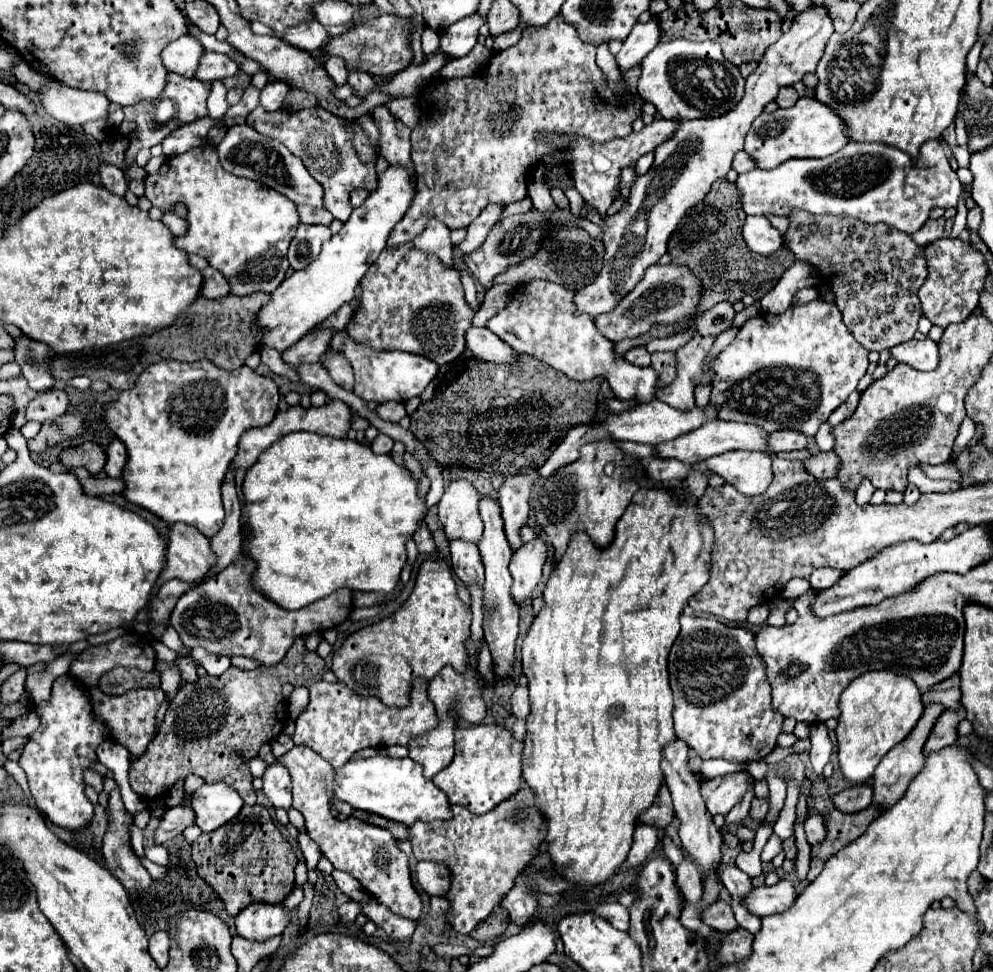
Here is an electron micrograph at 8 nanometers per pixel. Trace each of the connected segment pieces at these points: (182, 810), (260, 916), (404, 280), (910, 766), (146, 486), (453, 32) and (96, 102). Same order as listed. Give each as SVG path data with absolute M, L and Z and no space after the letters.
M189 806L167 808L161 816L159 828L155 830L155 844L165 844L167 840L179 836L187 826L193 824L193 812Z
M251 904L235 918L237 934L245 940L265 942L285 930L291 914L281 904Z
M413 242L387 248L371 264L359 288L357 310L347 322L347 334L357 344L367 344L373 350L419 354L439 366L463 354L465 332L475 314L465 302L459 272L445 266L435 254L417 250Z
M929 704L929 706L925 706L923 716L915 724L915 728L909 732L909 736L883 756L883 760L879 762L879 766L877 766L875 774L873 774L873 794L875 794L873 802L875 804L881 804L883 808L889 808L889 806L893 806L905 794L909 782L915 778L915 774L919 772L919 768L923 768L923 764L925 764L925 758L921 754L923 746L925 746L927 736L931 732L931 728L935 726L937 718L943 714L943 710L945 710L943 704Z
M161 360L151 364L139 376L135 388L121 392L115 402L95 404L95 408L87 412L87 418L105 424L127 448L127 464L121 474L121 480L125 482L123 496L127 502L153 512L167 526L185 522L195 526L203 536L213 538L223 526L225 512L221 502L221 482L237 454L239 436L249 428L267 426L277 412L277 404L277 384L247 366L227 372L215 366L211 360L191 364Z
M479 14L469 16L467 20L459 20L455 22L451 28L447 28L441 34L441 44L439 50L449 56L451 60L455 58L463 58L465 54L471 52L471 48L477 44L477 36L479 36L479 26L485 24L485 18L481 18Z
M51 80L37 90L37 96L49 116L69 126L107 118L109 114L109 100L105 94L77 90L57 80Z

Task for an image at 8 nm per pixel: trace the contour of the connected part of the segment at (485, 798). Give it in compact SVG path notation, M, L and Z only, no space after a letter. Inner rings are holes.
M479 724L469 728L457 728L455 758L445 770L441 770L433 778L433 784L447 794L447 800L451 804L461 804L473 814L485 814L519 790L523 772L521 760L523 744L515 740L513 734L503 726Z

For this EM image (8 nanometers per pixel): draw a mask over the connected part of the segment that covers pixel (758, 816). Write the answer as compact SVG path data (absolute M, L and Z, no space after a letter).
M755 798L749 812L751 812L751 818L753 818L753 820L763 820L765 814L767 814L767 810L769 810L769 800L759 800L759 798Z

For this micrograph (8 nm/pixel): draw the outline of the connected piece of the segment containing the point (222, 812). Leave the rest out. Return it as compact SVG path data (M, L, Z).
M215 782L197 788L191 794L189 806L195 812L195 824L203 832L213 832L241 810L243 800L229 784Z

